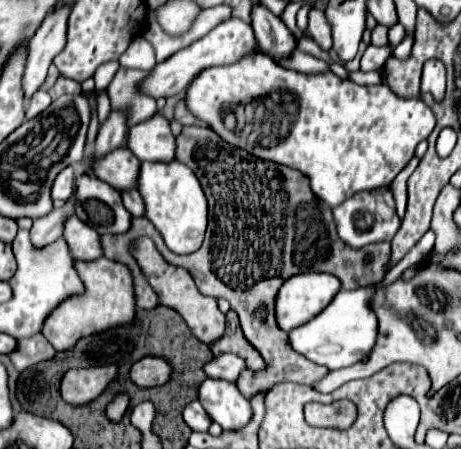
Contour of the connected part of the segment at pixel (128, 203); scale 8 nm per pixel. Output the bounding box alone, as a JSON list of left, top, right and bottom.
[121,190,145,216]

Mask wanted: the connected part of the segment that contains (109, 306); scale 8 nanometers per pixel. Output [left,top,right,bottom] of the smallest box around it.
[43,258,135,350]

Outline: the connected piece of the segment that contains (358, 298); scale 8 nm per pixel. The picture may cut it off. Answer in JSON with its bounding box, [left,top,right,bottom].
[289,260,411,370]

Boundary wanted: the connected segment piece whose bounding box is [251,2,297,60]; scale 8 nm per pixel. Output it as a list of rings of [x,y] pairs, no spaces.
[[[261,2],[251,8],[251,26],[255,30],[255,38],[259,48],[277,60],[277,56],[289,56],[297,46],[293,34],[287,30],[281,18],[273,16]]]

